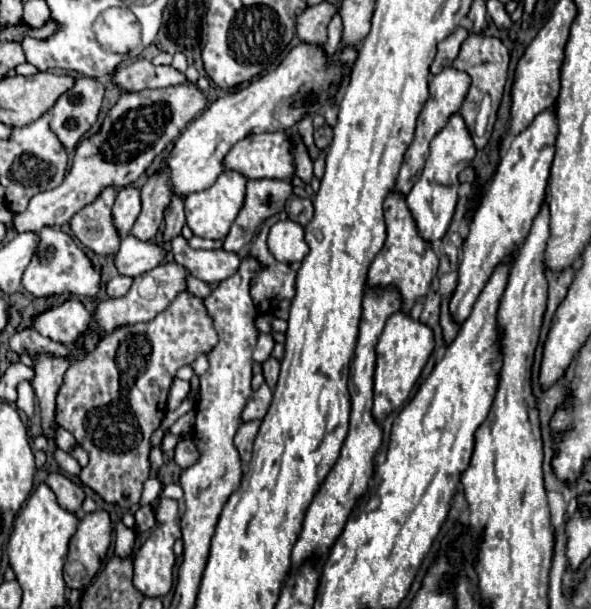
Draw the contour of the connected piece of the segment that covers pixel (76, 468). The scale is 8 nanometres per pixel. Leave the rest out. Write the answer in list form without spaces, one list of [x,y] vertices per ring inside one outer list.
[[[55,448],[55,460],[57,460],[57,464],[59,464],[69,476],[77,476],[77,474],[81,472],[81,466],[77,464],[77,460],[73,460],[67,452],[63,452],[63,450],[59,450],[59,448]]]

